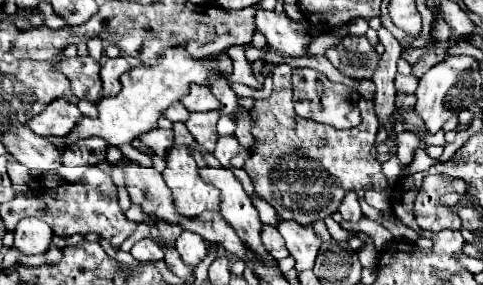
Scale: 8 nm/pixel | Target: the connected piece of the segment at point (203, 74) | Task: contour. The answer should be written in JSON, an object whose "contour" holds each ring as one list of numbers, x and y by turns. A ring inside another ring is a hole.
{"contour":[[183,46,167,48,167,50,163,50,163,56,155,66,141,64,141,66,135,66,129,72,125,72,121,76,121,84,123,84,123,80,127,80,125,82,127,86,119,94,121,100,119,100,119,96,99,100,99,104,97,104,99,118,81,118,77,122,77,126,65,136,67,146,71,142,77,142,77,140,89,138,89,136,99,136,99,138,107,140,109,144,129,144,131,140,139,138,141,134,153,130,157,126,161,112,165,108,169,108,173,102,177,102,181,96,185,96,189,92,191,84,209,86,211,75,219,74,229,77,232,72,232,61,227,54,221,54,216,59,197,60],[163,76,169,76,169,78,163,78]]}

